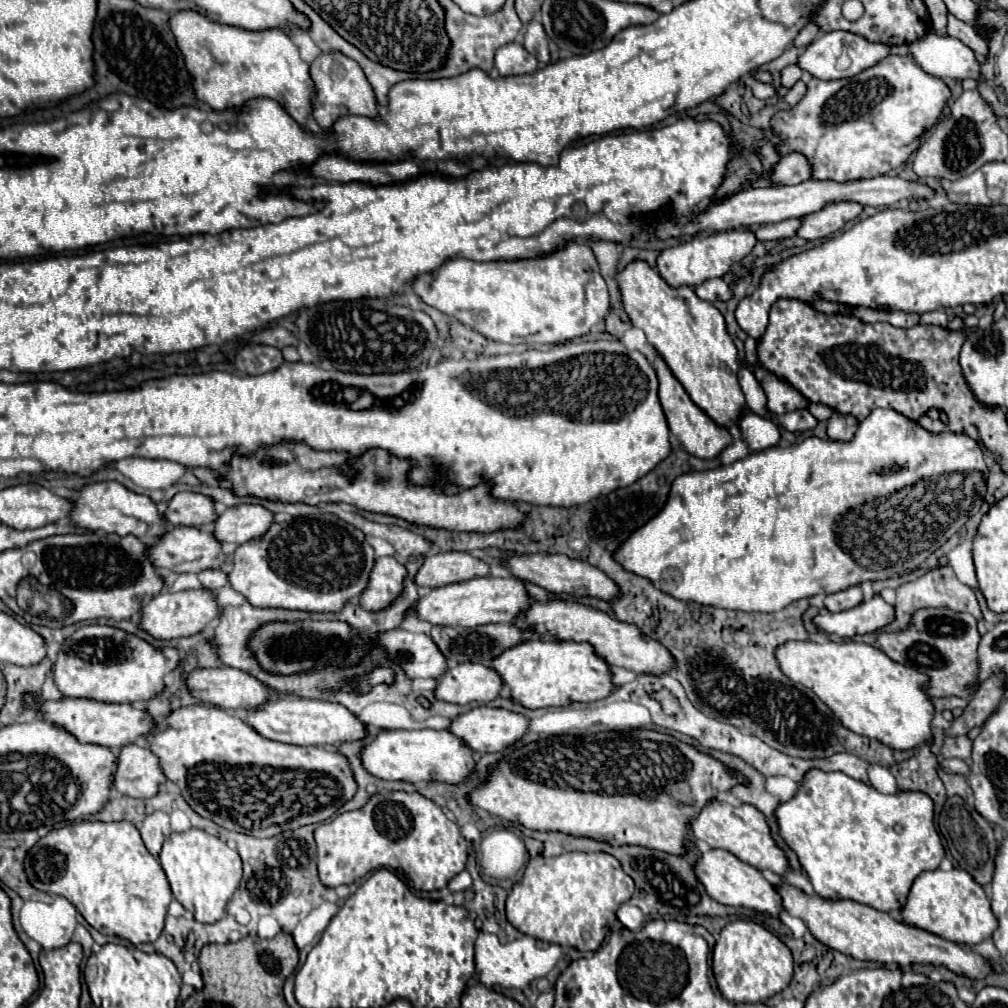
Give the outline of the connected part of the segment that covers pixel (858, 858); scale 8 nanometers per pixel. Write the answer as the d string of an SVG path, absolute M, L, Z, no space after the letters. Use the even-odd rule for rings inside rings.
M810 769L804 777L804 783L800 785L800 791L794 795L794 799L786 801L786 803L780 803L778 809L776 809L776 817L778 817L778 827L780 827L780 835L786 839L786 843L796 851L798 859L800 859L800 865L802 869L808 873L810 877L810 883L814 885L816 893L824 899L830 899L830 901L840 901L840 899L850 899L850 901L856 901L856 903L862 903L862 905L868 905L868 907L874 907L878 911L900 911L906 903L906 897L910 893L910 887L914 883L914 879L924 873L924 871L934 871L938 869L940 861L944 859L944 847L942 847L942 841L940 841L940 835L936 833L936 827L934 827L934 813L932 813L932 799L926 795L926 793L920 793L920 791L898 791L896 795L884 795L880 791L876 791L872 785L866 785L858 779L852 779L844 773L824 773L820 769Z

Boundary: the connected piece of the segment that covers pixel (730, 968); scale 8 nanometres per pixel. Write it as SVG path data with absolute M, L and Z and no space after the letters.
M736 919L728 923L712 951L712 971L720 993L730 1003L758 1003L780 993L792 981L790 949L762 925Z

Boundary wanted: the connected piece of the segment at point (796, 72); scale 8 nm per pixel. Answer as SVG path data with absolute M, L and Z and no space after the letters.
M788 65L788 67L784 67L784 69L780 71L780 83L782 83L782 87L786 87L786 89L790 89L800 77L802 77L802 69L800 69L798 65Z

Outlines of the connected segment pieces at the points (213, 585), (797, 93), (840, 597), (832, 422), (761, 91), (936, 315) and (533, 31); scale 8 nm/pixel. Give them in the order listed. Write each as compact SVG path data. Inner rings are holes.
M220 569L202 571L202 573L198 575L198 579L200 579L200 583L202 583L206 589L218 589L218 587L222 587L222 585L228 583L228 575L226 575L224 571L220 571Z
M800 79L800 81L788 91L788 95L784 97L784 101L786 101L788 105L796 105L796 103L804 97L804 93L806 93L806 83Z
M858 585L850 587L850 589L844 589L844 591L838 591L838 593L832 593L832 595L826 595L826 599L824 599L824 605L832 613L852 609L860 603L862 603L862 589Z
M832 413L832 417L828 419L828 437L838 439L838 441L848 441L848 439L854 437L856 427L858 427L856 417Z
M745 75L740 80L739 83L749 86L754 96L761 100L767 100L768 98L776 95L776 91L774 90L771 84L761 83L755 80L751 75Z
M928 311L920 315L920 323L922 325L938 325L938 327L946 327L948 317L944 311Z
M536 19L528 25L526 31L526 41L524 41L524 49L528 53L532 53L542 65L550 63L550 51L548 51L548 37L544 33L542 23L538 23Z

